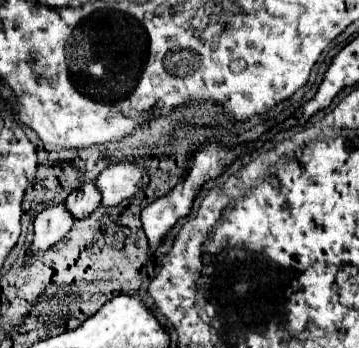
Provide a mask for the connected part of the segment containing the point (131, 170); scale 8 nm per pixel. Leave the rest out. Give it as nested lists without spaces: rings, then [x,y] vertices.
[[[131,162],[109,164],[95,182],[97,190],[101,192],[101,206],[117,206],[123,200],[145,190],[147,184],[147,172]]]

